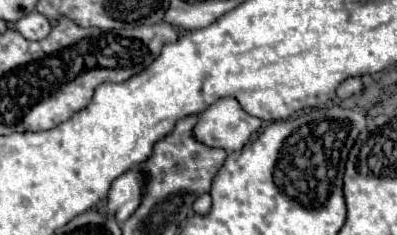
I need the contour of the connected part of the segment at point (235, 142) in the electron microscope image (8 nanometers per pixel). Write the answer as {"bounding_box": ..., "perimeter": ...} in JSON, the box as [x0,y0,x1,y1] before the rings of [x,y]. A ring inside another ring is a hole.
{"bounding_box":[193,99,261,151],"perimeter":[[[219,99],[199,115],[193,139],[207,147],[241,151],[259,127],[261,119],[247,115],[235,99]]]}

